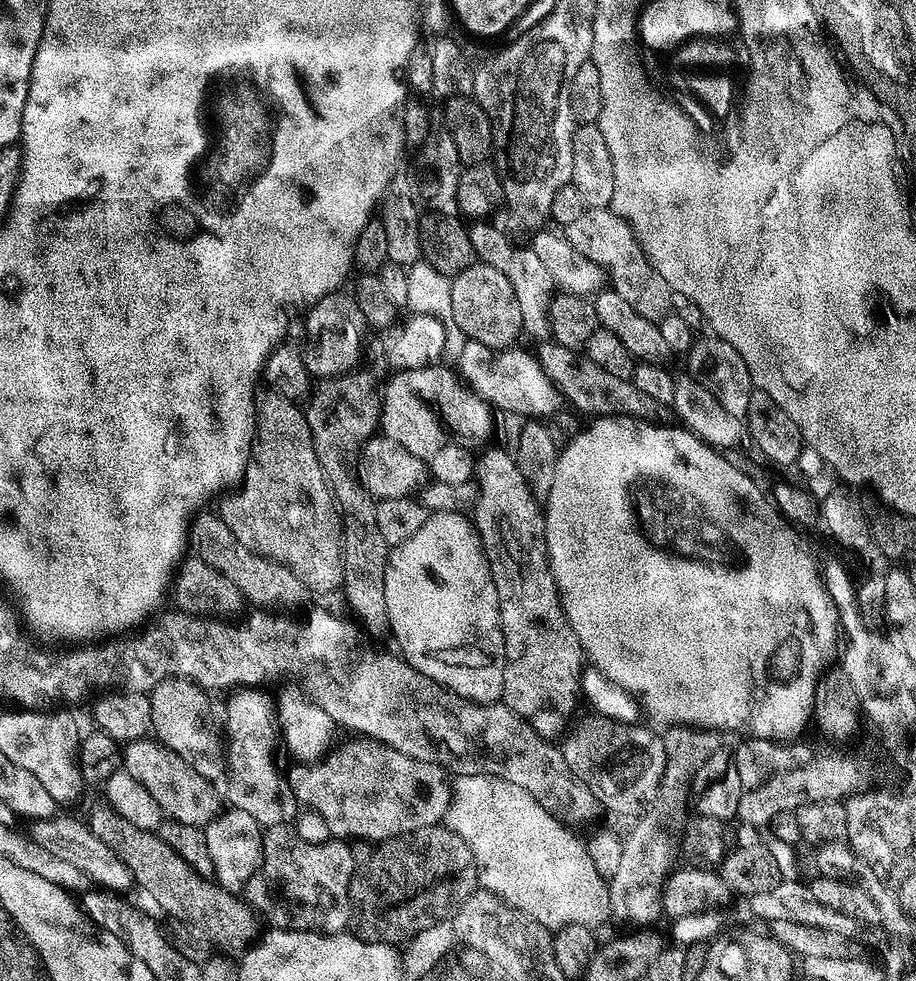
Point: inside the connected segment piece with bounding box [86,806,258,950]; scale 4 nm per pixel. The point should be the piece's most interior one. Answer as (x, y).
(167, 879)

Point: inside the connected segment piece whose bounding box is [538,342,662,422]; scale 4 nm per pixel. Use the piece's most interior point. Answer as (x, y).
(590, 389)

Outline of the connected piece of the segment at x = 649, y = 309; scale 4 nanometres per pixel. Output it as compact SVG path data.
M585 207L580 211L584 212L578 213L569 222L568 229L563 229L564 239L568 240L578 254L590 258L590 262L598 262L598 266L604 268L611 291L618 293L631 308L637 309L642 318L657 322L665 320L674 308L672 287L670 282L666 282L666 278L662 278L662 274L658 274L658 270L654 270L654 266L637 243L632 228L617 212L613 212L611 207Z

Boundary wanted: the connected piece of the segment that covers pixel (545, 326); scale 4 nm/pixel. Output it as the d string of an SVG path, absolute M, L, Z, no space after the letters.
M476 222L468 228L470 234L470 246L474 246L474 254L479 263L486 266L494 266L494 270L500 271L514 286L514 295L518 297L518 307L522 309L522 322L524 332L532 335L536 342L544 342L549 339L551 322L549 312L554 297L554 285L546 266L538 262L538 254L534 254L531 246L519 246L511 236L496 230L491 222Z

